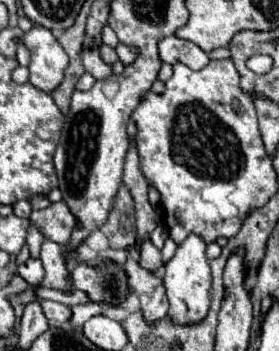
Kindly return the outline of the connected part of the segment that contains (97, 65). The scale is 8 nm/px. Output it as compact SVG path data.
M84 48L84 50L82 50L82 60L84 60L86 72L90 72L96 80L104 80L104 78L112 76L112 66L108 66L108 64L100 58L98 48L96 48L96 50Z

